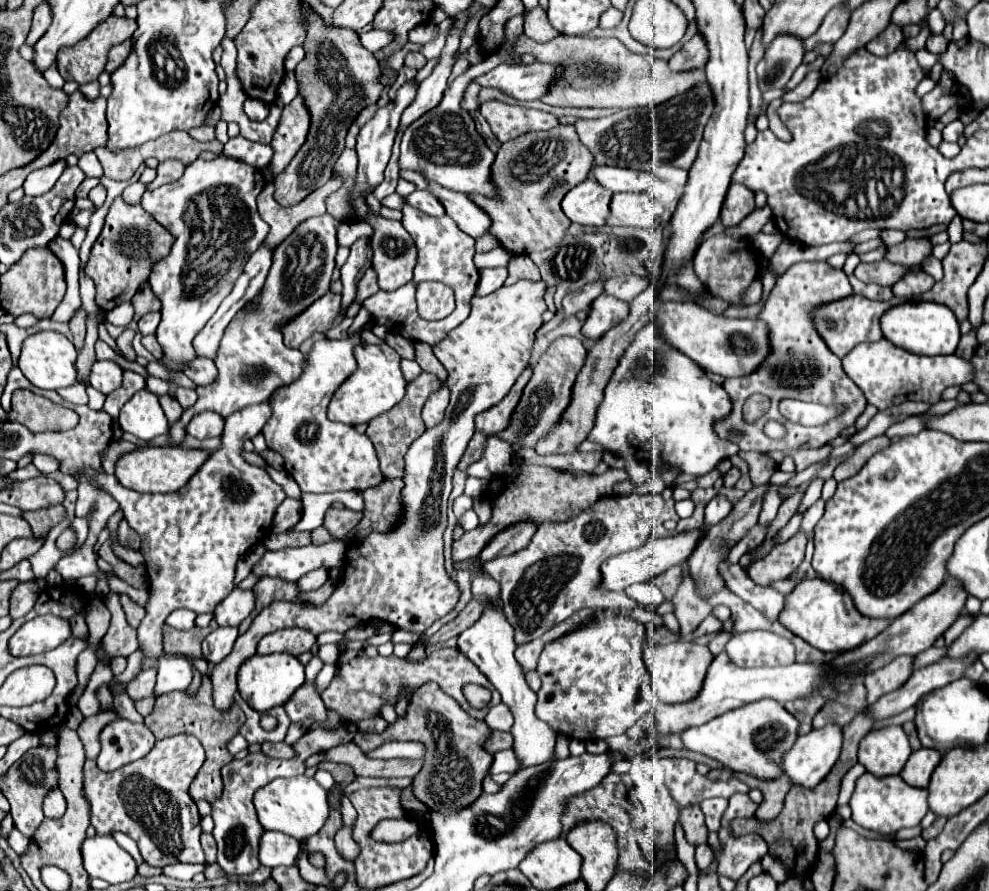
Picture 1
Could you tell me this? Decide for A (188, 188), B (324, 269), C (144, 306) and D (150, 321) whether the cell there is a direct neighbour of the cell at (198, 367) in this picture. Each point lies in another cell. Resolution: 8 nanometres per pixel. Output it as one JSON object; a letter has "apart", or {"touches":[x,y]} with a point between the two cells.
{"A":{"touches":[188,363]},"B":{"touches":[216,375]},"C":"apart","D":"apart"}

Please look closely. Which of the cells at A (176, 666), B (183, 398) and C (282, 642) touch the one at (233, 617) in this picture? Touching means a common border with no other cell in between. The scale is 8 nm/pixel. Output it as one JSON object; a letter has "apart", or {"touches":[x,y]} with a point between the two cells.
{"A":"apart","B":"apart","C":"apart"}

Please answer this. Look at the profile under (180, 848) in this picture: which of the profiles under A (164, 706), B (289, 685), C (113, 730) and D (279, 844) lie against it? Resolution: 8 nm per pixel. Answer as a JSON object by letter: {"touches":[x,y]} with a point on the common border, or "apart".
{"A":{"touches":[203,761]},"B":"apart","C":{"touches":[124,764]},"D":"apart"}

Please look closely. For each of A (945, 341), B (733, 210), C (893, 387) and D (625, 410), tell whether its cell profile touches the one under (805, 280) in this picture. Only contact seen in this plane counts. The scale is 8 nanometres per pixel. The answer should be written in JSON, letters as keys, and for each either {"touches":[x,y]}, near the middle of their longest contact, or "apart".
{"A":"apart","B":"apart","C":{"touches":[853,381]},"D":{"touches":[724,416]}}

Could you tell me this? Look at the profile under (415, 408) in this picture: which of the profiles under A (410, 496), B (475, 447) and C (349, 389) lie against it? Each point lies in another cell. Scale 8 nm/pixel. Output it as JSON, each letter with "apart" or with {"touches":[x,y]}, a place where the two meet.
{"A":{"touches":[407,449]},"B":"apart","C":{"touches":[392,406]}}

